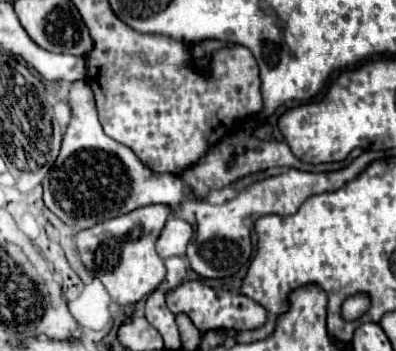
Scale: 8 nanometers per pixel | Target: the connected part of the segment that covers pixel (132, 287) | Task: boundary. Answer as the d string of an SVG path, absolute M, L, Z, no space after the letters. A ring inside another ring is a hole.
M149 204L129 214L101 222L89 230L77 232L75 244L79 248L85 268L103 282L109 296L119 306L139 302L163 282L167 268L163 258L155 250L155 242L171 214L173 210L165 204Z

